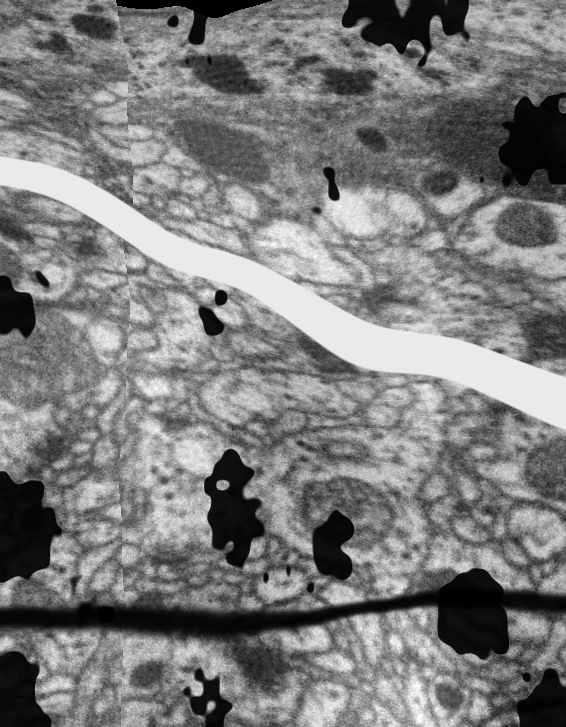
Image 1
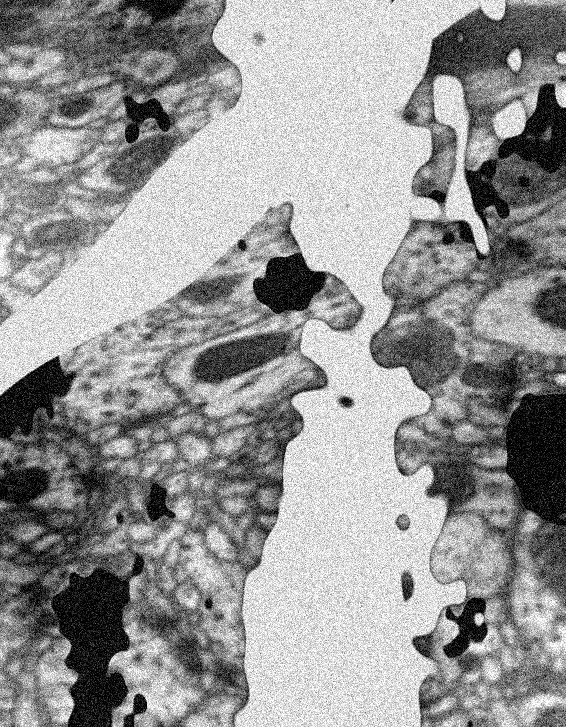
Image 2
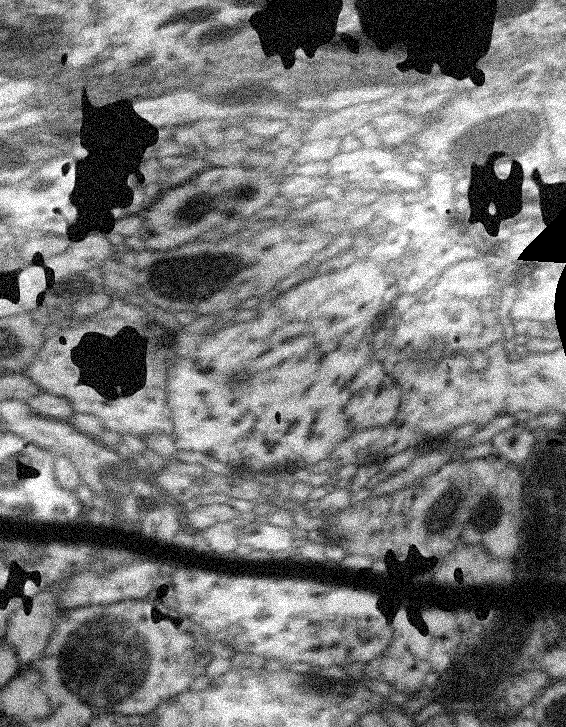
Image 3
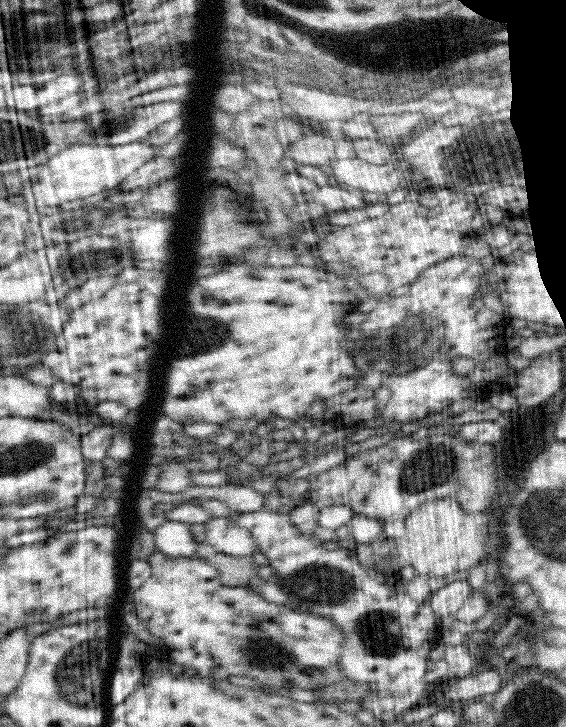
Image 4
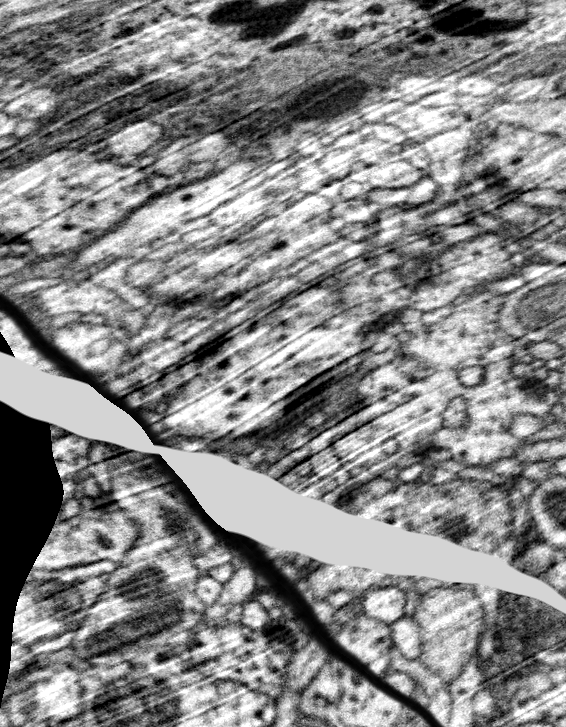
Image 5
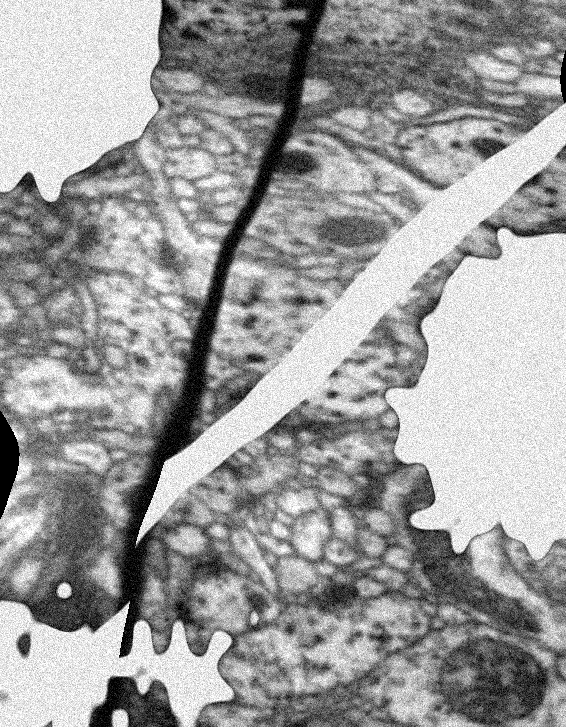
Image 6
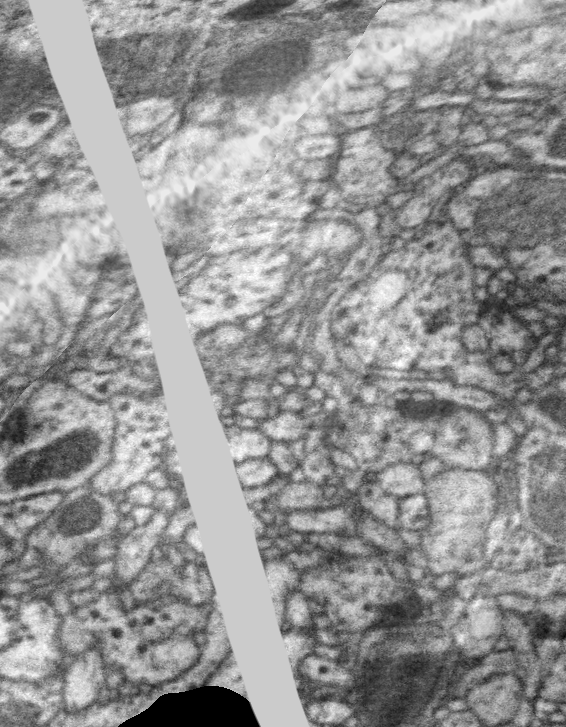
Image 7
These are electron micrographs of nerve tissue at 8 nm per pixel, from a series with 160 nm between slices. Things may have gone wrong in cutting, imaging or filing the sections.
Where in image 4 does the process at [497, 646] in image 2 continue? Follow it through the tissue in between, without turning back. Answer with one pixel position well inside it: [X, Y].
[449, 600]

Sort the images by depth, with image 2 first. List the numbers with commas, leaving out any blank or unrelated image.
2, 4, 3, 6, 5, 7, 1

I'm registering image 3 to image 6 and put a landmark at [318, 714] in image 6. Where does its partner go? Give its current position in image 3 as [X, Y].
[285, 680]

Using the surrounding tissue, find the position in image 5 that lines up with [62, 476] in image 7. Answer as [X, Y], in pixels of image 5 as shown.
[128, 548]

